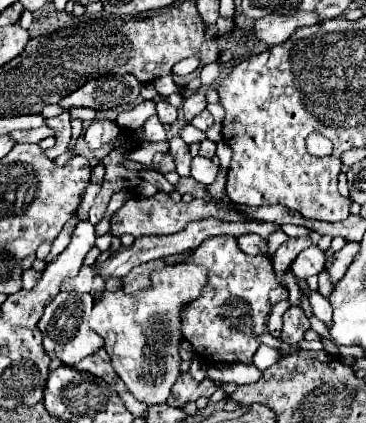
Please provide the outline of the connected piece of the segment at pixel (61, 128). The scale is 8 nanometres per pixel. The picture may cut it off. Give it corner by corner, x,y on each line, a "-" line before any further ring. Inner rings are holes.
64,111
58,117
50,117
44,123
56,131
56,145
52,149
46,149
44,154
50,159
56,159
70,147
70,111

